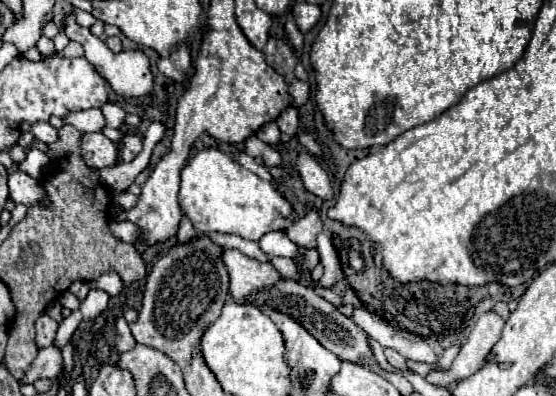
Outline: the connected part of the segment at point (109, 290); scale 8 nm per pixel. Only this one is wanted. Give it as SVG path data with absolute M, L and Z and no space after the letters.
M106 272L98 280L90 282L90 286L98 288L98 290L104 290L108 296L118 296L122 292L122 288L124 288L124 282L116 272Z

